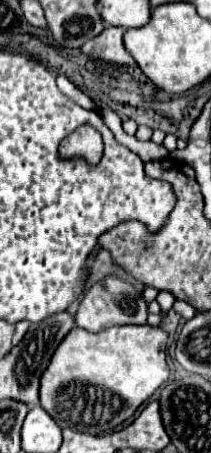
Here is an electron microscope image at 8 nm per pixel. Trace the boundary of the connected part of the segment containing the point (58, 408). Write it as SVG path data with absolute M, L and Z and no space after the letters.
M111 326L97 334L73 328L41 376L41 406L61 428L87 434L113 432L127 424L137 408L169 378L165 346L167 332L161 326Z

